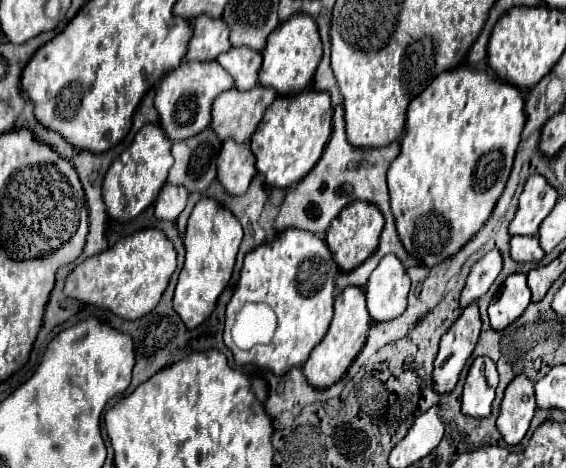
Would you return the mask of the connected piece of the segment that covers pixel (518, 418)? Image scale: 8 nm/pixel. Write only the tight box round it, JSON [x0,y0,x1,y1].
[497,373,537,439]

